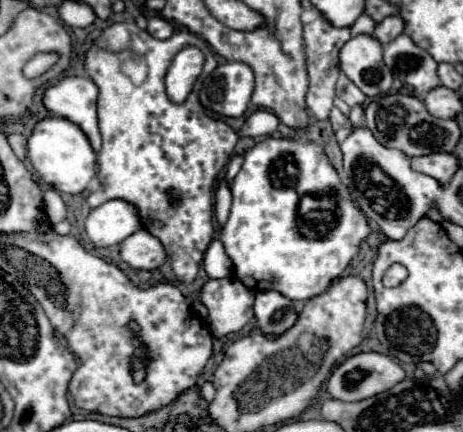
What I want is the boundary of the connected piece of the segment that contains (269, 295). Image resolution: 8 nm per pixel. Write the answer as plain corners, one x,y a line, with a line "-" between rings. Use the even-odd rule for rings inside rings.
259,291
255,295
255,319
265,335
281,335
295,321
293,301
279,291

